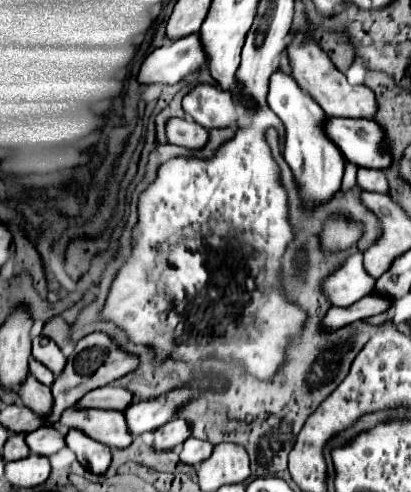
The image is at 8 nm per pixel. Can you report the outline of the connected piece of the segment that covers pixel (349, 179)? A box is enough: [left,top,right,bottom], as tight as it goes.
[341,162,359,190]

